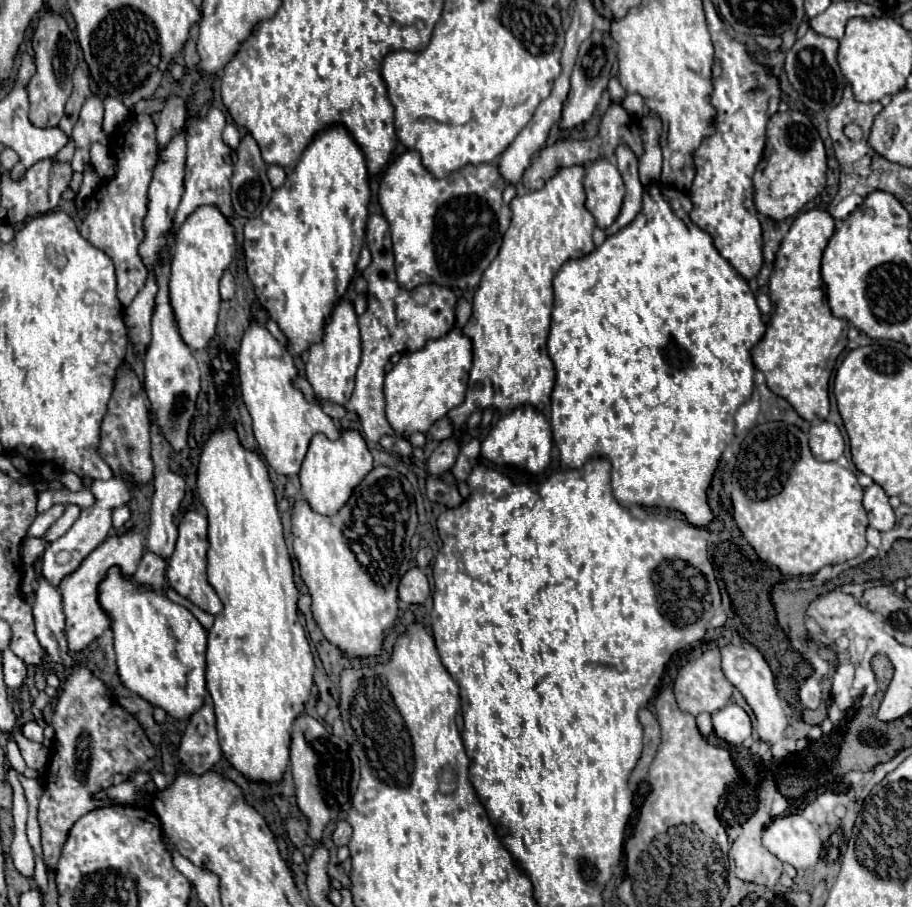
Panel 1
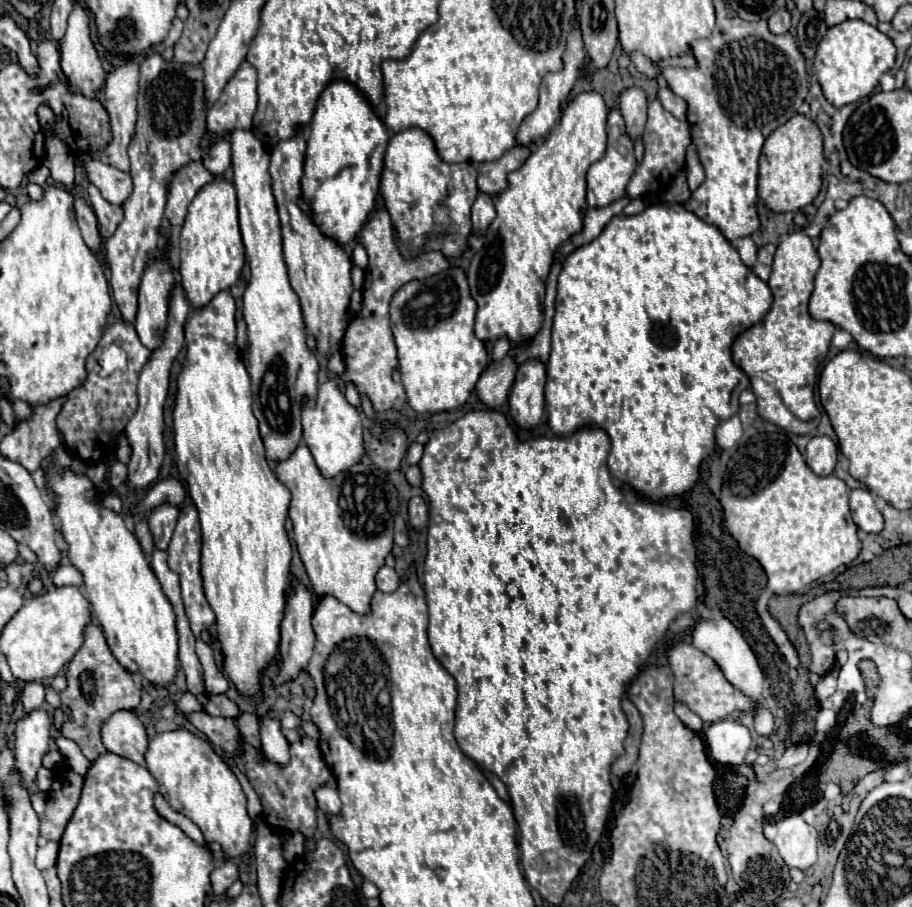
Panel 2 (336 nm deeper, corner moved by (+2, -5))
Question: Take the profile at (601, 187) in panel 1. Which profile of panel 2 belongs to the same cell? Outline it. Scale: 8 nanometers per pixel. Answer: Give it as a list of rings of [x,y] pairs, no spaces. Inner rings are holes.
[[[611,110],[609,118],[607,118],[607,152],[601,160],[597,160],[589,172],[587,172],[587,206],[589,208],[605,208],[613,202],[617,202],[619,198],[623,198],[625,188],[635,172],[635,156],[633,156],[633,142],[625,132],[625,124],[623,118],[619,114],[619,110]]]

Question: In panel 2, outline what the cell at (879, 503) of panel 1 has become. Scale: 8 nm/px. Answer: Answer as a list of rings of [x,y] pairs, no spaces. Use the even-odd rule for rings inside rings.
[[[851,490],[849,496],[849,504],[851,504],[851,516],[853,522],[865,530],[865,532],[881,532],[883,530],[883,515],[877,510],[875,500],[871,496],[869,490]]]

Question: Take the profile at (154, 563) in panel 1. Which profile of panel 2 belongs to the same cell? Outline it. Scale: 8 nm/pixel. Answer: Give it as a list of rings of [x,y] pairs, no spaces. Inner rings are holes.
[[[163,504],[163,506],[157,506],[147,524],[149,524],[149,530],[153,534],[153,540],[155,540],[155,546],[159,550],[167,550],[167,544],[171,540],[171,534],[175,530],[175,522],[177,522],[177,514],[179,510],[175,506],[169,506],[169,504]]]

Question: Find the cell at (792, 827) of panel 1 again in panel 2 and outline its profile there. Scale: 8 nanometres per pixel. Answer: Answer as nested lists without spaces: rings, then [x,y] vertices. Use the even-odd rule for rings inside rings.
[[[791,814],[777,824],[775,846],[789,868],[807,870],[817,862],[819,834],[799,814]]]

